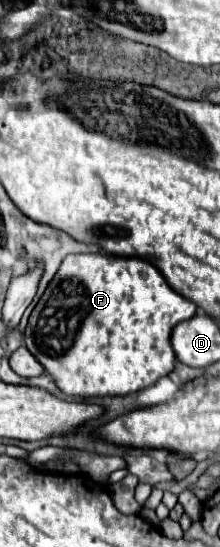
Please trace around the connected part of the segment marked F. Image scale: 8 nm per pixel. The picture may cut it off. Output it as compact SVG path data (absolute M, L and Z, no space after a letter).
M80 253L80 255L66 255L60 269L56 271L56 275L52 277L52 281L48 283L44 295L40 297L38 305L34 307L28 325L26 325L26 347L28 351L44 365L46 373L50 373L56 381L56 385L66 393L66 395L78 395L78 397L104 397L104 395L128 395L140 389L146 389L150 385L154 385L160 377L168 375L174 369L176 363L176 353L172 349L170 343L170 335L172 329L180 323L186 321L190 317L194 317L196 313L196 305L188 299L184 299L182 295L178 295L176 291L170 289L170 285L166 283L166 279L162 277L162 273L146 259L136 259L136 257L114 257L114 255L102 255L102 253Z

